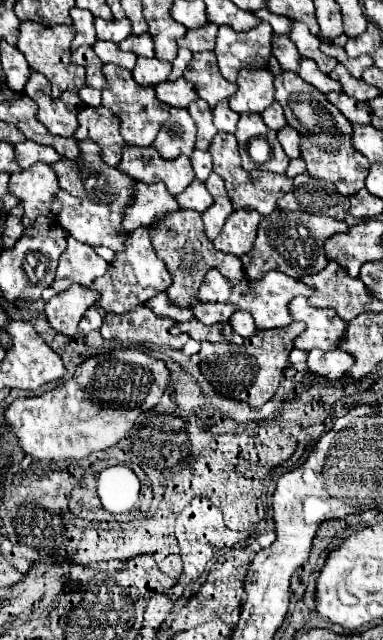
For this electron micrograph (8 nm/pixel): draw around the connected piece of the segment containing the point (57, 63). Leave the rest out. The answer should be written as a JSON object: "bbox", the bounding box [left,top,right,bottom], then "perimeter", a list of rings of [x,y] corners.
{"bbox":[16,20,86,92],"perimeter":[[[24,20],[20,24],[20,36],[16,48],[26,56],[28,64],[32,70],[42,72],[50,84],[62,92],[72,90],[72,88],[82,88],[86,84],[86,72],[82,66],[74,64],[70,58],[70,42],[74,40],[76,30],[66,24],[56,24],[56,26],[44,26],[32,20]]]}

